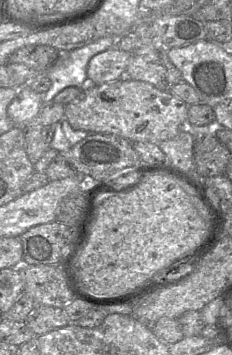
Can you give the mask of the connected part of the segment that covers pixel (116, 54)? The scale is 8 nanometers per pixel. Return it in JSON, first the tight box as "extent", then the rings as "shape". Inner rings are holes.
{"extent":[87,46,131,85],"shape":[[[114,46],[93,56],[87,66],[89,85],[101,85],[123,78],[131,55]]]}

